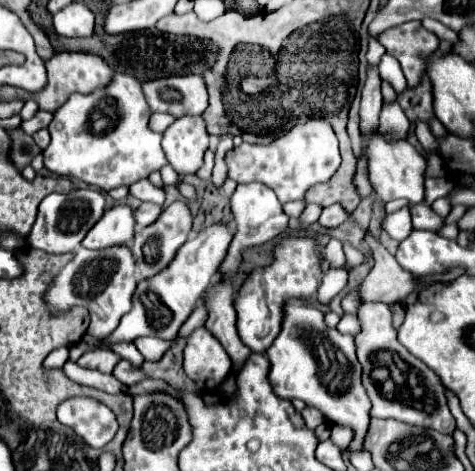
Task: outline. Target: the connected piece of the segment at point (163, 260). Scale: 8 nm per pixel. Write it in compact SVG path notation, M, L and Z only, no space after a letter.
M173 202L167 210L161 212L161 216L155 224L151 224L135 234L131 252L133 252L133 258L137 262L141 278L151 278L151 276L159 274L159 270L165 270L171 264L177 250L185 244L185 240L189 236L191 222L193 222L193 216L189 212L189 206L185 202Z

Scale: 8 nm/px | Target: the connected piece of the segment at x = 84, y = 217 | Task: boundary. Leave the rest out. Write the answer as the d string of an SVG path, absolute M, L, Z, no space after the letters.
M79 188L79 190L71 190L69 194L49 194L39 204L39 214L27 238L27 244L31 248L37 248L49 254L73 252L81 244L85 234L93 228L93 224L103 216L103 212L105 212L105 198L97 190Z

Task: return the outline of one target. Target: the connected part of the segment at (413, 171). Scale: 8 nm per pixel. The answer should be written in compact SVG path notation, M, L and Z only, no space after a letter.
M377 132L371 142L369 142L369 178L375 188L375 194L383 200L395 200L395 198L405 198L409 204L421 204L425 200L425 168L427 162L425 158L407 142L385 142L383 136Z

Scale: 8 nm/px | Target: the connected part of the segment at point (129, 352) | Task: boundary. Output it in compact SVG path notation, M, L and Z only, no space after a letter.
M115 342L109 346L109 350L113 350L115 354L119 354L123 360L129 360L133 366L141 366L143 364L143 356L141 352L135 348L133 342Z

